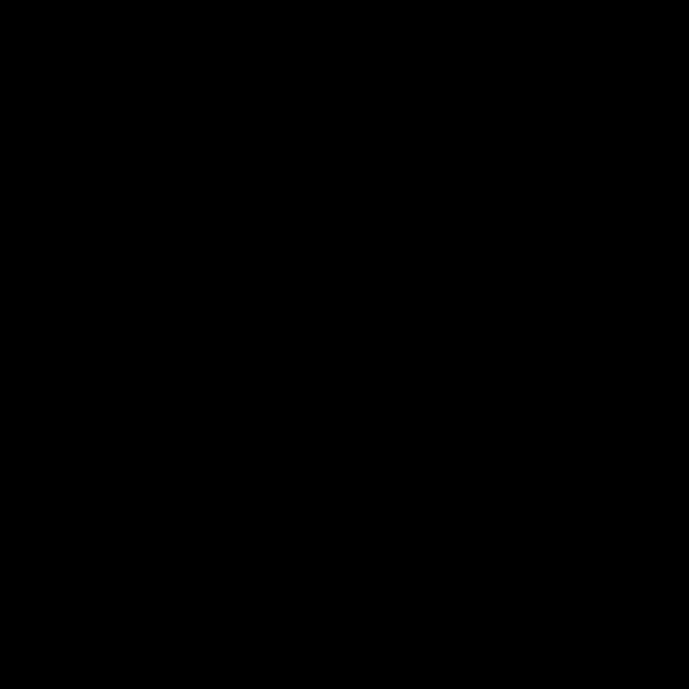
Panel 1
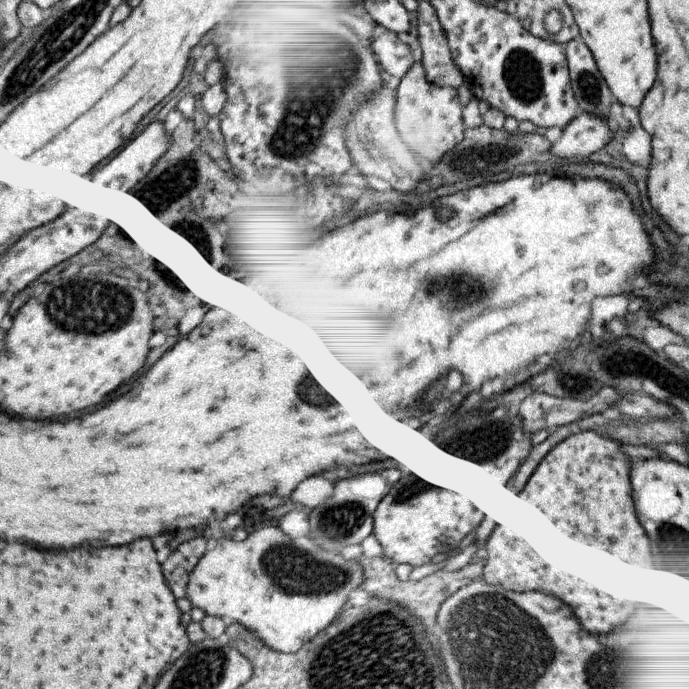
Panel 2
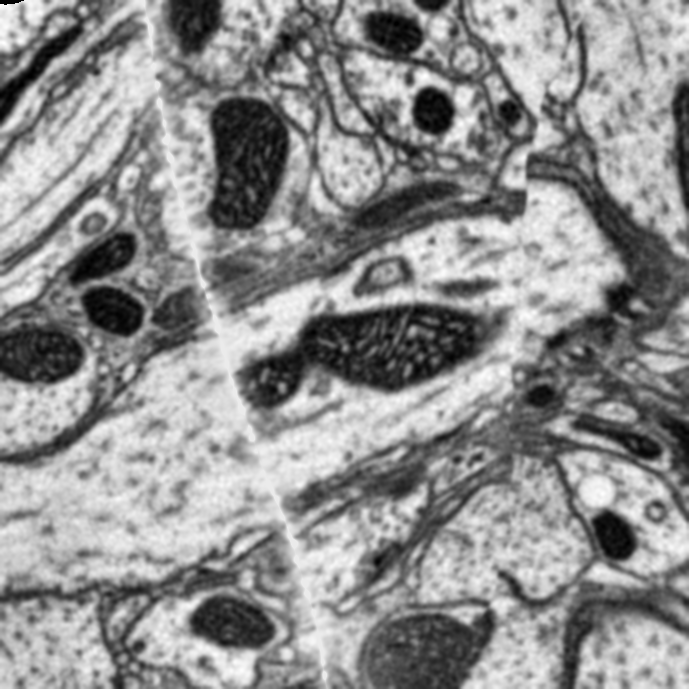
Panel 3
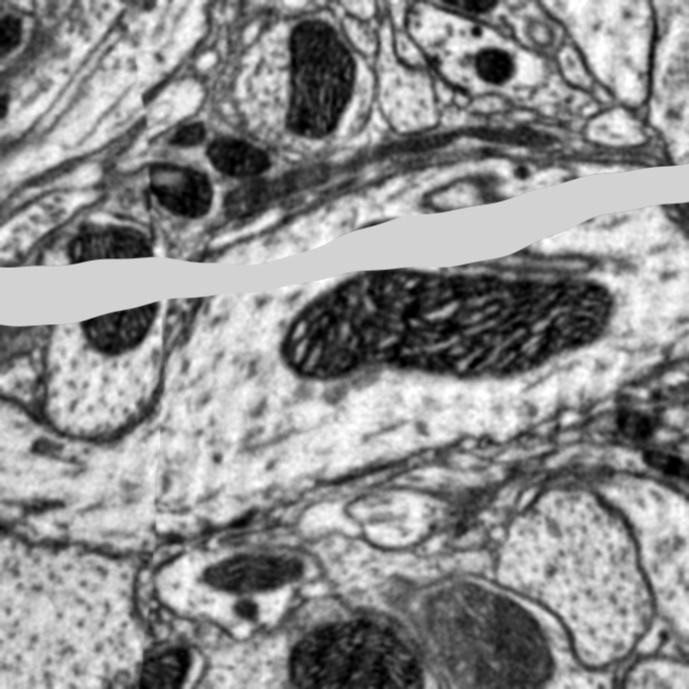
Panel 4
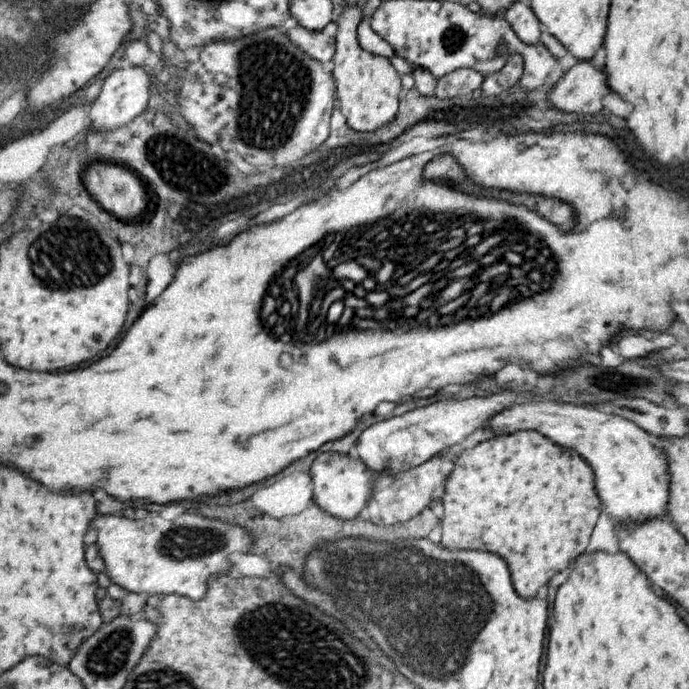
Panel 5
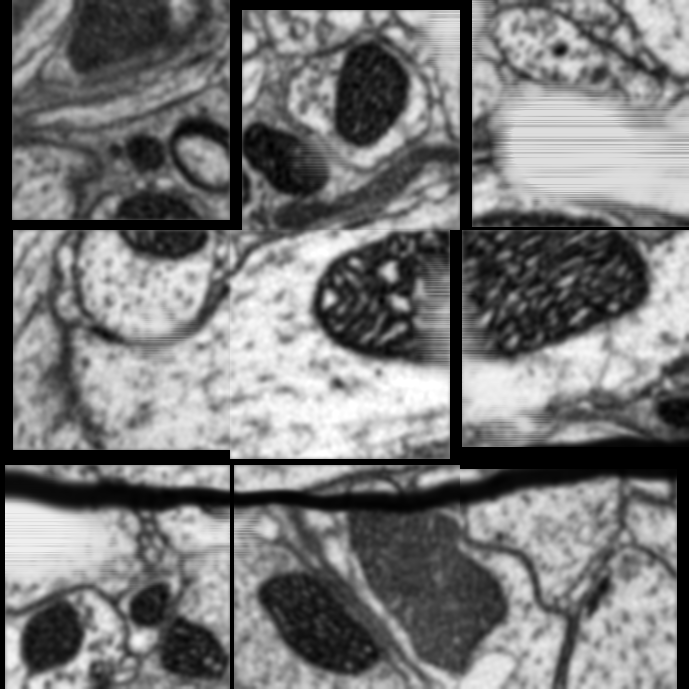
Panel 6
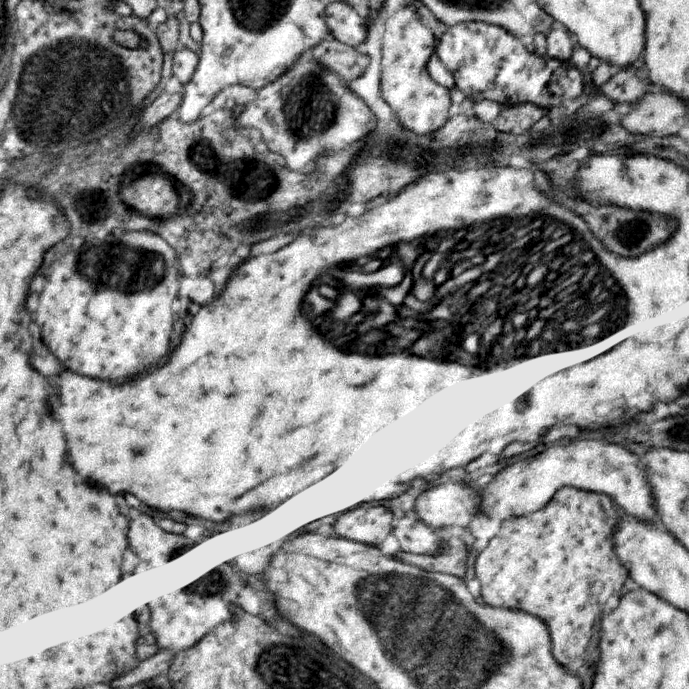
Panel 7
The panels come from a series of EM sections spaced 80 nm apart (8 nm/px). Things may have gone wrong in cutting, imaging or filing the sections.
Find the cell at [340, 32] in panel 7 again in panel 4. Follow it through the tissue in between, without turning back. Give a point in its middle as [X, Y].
[356, 0]

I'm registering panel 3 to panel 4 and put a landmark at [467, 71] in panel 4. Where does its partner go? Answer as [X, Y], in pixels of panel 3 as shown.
[405, 119]

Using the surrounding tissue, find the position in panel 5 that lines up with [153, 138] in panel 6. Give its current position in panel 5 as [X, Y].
[51, 169]

